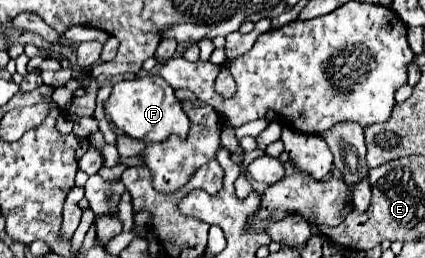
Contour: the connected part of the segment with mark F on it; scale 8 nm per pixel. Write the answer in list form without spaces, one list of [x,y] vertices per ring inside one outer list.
[[[159,75],[133,77],[115,83],[109,99],[103,103],[103,109],[117,129],[143,143],[159,143],[171,135],[187,137],[189,133],[189,119],[181,109],[181,101],[175,97],[171,85],[167,85]]]

